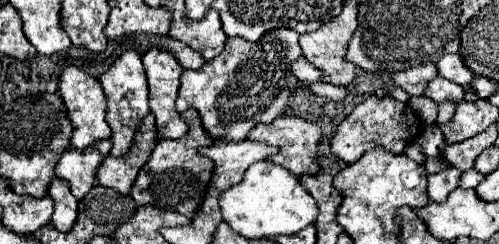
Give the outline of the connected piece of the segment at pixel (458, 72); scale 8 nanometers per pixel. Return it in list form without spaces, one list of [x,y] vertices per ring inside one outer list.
[[[445,54],[439,62],[437,62],[437,70],[439,70],[439,76],[451,80],[451,82],[457,82],[461,86],[469,86],[475,76],[473,72],[469,72],[469,68],[465,68],[465,60],[461,60],[461,54]]]

